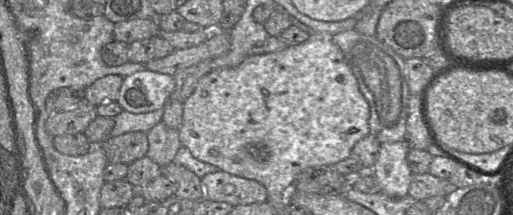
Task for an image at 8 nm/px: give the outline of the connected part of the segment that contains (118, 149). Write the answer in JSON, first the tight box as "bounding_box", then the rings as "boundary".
{"bounding_box":[102,132,149,164],"boundary":[[[129,132],[109,137],[102,143],[109,164],[131,164],[146,156],[149,149],[146,132]]]}

